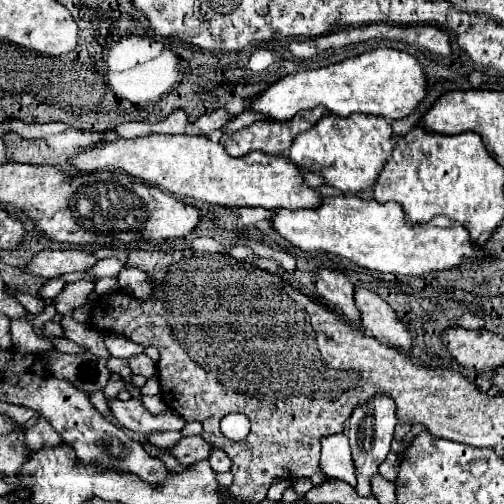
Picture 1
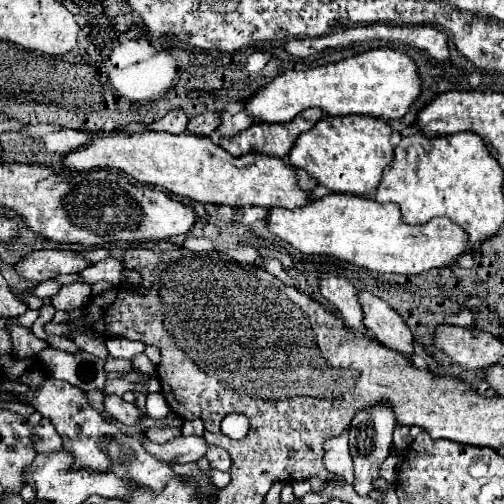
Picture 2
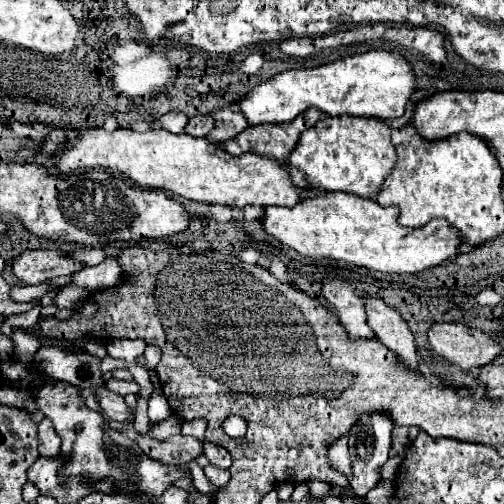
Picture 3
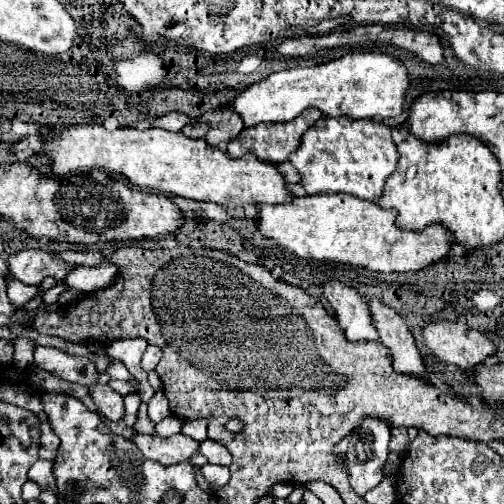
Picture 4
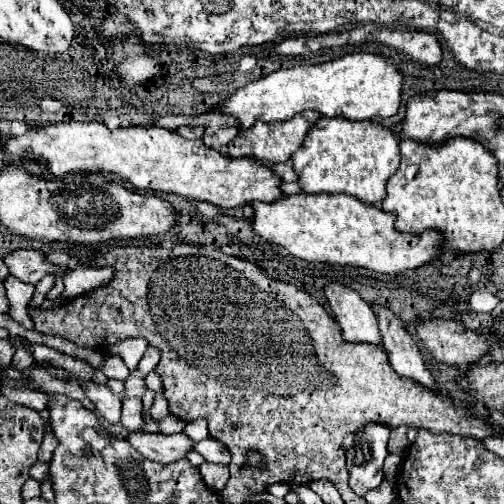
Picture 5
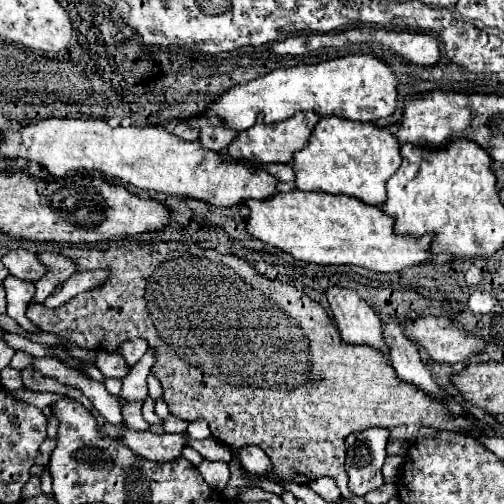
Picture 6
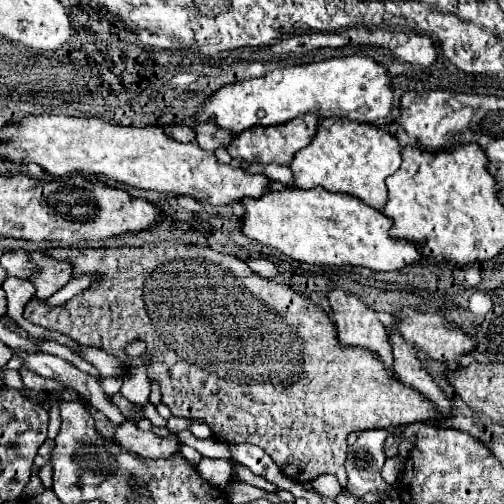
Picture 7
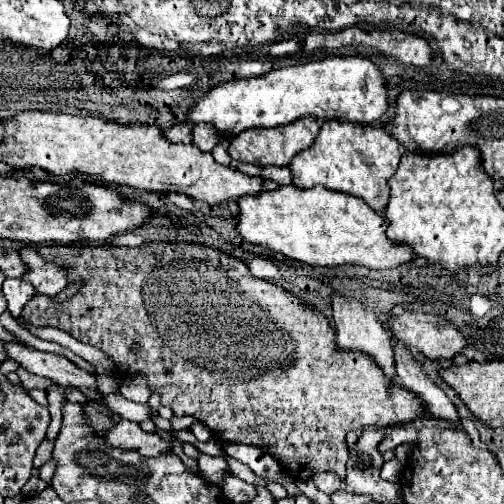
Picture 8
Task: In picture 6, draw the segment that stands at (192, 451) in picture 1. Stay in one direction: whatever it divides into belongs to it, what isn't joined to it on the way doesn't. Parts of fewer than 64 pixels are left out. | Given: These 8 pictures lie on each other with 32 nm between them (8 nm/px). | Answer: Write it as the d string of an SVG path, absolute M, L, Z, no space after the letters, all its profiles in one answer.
M122 430L120 440L128 444L134 452L144 456L146 460L154 462L168 462L182 458L182 450L188 446L184 434L152 434L152 432L136 432L136 430Z

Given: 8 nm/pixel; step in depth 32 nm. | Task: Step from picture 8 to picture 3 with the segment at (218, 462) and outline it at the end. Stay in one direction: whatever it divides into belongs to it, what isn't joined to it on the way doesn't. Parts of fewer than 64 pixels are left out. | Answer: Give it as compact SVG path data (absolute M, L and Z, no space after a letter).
M206 466L206 468L204 468L204 474L208 476L208 480L210 480L216 488L226 486L230 480L229 470L216 468L216 466Z

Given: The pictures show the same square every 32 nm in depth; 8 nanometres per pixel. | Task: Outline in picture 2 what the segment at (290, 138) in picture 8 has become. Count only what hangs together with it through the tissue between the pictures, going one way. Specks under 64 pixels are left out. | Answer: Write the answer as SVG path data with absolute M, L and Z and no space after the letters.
M310 108L300 112L294 120L286 124L256 122L230 138L220 138L220 146L232 156L260 152L276 158L286 158L292 148L292 142L296 142L300 132L310 130L322 118L322 114L324 114L322 108Z

